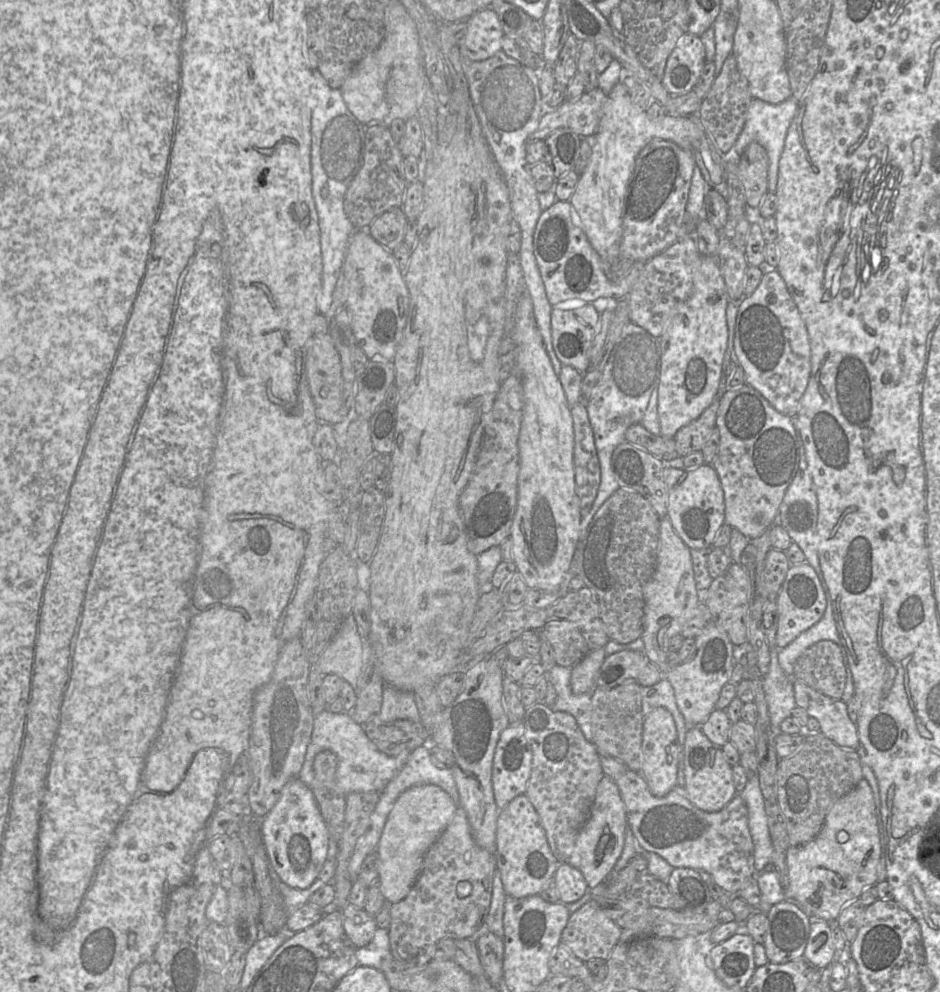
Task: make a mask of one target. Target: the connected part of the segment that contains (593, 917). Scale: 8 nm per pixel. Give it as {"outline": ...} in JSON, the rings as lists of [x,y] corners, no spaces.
{"outline":[[[588,901],[570,914],[561,934],[560,943],[568,947],[583,962],[597,958],[607,960],[615,945],[620,941],[621,934],[622,929],[608,918],[594,901]]]}

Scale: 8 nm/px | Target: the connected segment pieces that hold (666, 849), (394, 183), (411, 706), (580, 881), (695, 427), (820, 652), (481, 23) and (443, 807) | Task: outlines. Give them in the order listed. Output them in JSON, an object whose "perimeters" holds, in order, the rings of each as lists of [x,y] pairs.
{"perimeters":[[[[625,768],[612,778],[623,800],[628,827],[637,846],[666,860],[674,868],[689,868],[709,874],[714,882],[730,895],[738,891],[758,873],[754,864],[754,846],[748,828],[747,809],[739,794],[720,811],[705,812],[690,803],[683,788],[677,786],[663,797],[654,796],[642,775]]],[[[383,124],[365,125],[363,163],[345,194],[345,212],[357,229],[368,229],[384,212],[401,208],[408,182],[404,178],[403,159],[389,128]]],[[[385,686],[381,709],[377,715],[384,722],[394,720],[420,722],[414,694],[400,691],[392,686]]],[[[567,863],[558,866],[552,880],[555,882],[561,903],[577,901],[591,890],[583,874]]],[[[715,396],[711,405],[688,425],[682,427],[674,436],[678,457],[699,452],[716,430],[717,411],[721,396]]],[[[830,640],[816,642],[798,656],[792,675],[821,694],[841,699],[848,676],[843,647]]],[[[484,8],[468,19],[459,48],[468,60],[482,61],[501,51],[504,37],[497,14],[491,8]]],[[[433,784],[411,787],[398,797],[375,851],[380,891],[390,904],[409,894],[420,874],[426,852],[444,832],[457,808],[450,795]]]]}

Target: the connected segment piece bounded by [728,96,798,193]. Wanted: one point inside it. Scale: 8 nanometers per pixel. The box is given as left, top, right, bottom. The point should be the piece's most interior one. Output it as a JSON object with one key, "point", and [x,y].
{"point":[768,124]}

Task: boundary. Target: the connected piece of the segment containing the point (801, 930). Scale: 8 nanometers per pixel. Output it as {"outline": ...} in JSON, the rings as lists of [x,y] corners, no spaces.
{"outline":[[[790,901],[773,905],[766,914],[768,927],[762,945],[769,963],[784,964],[803,957],[811,918]]]}

